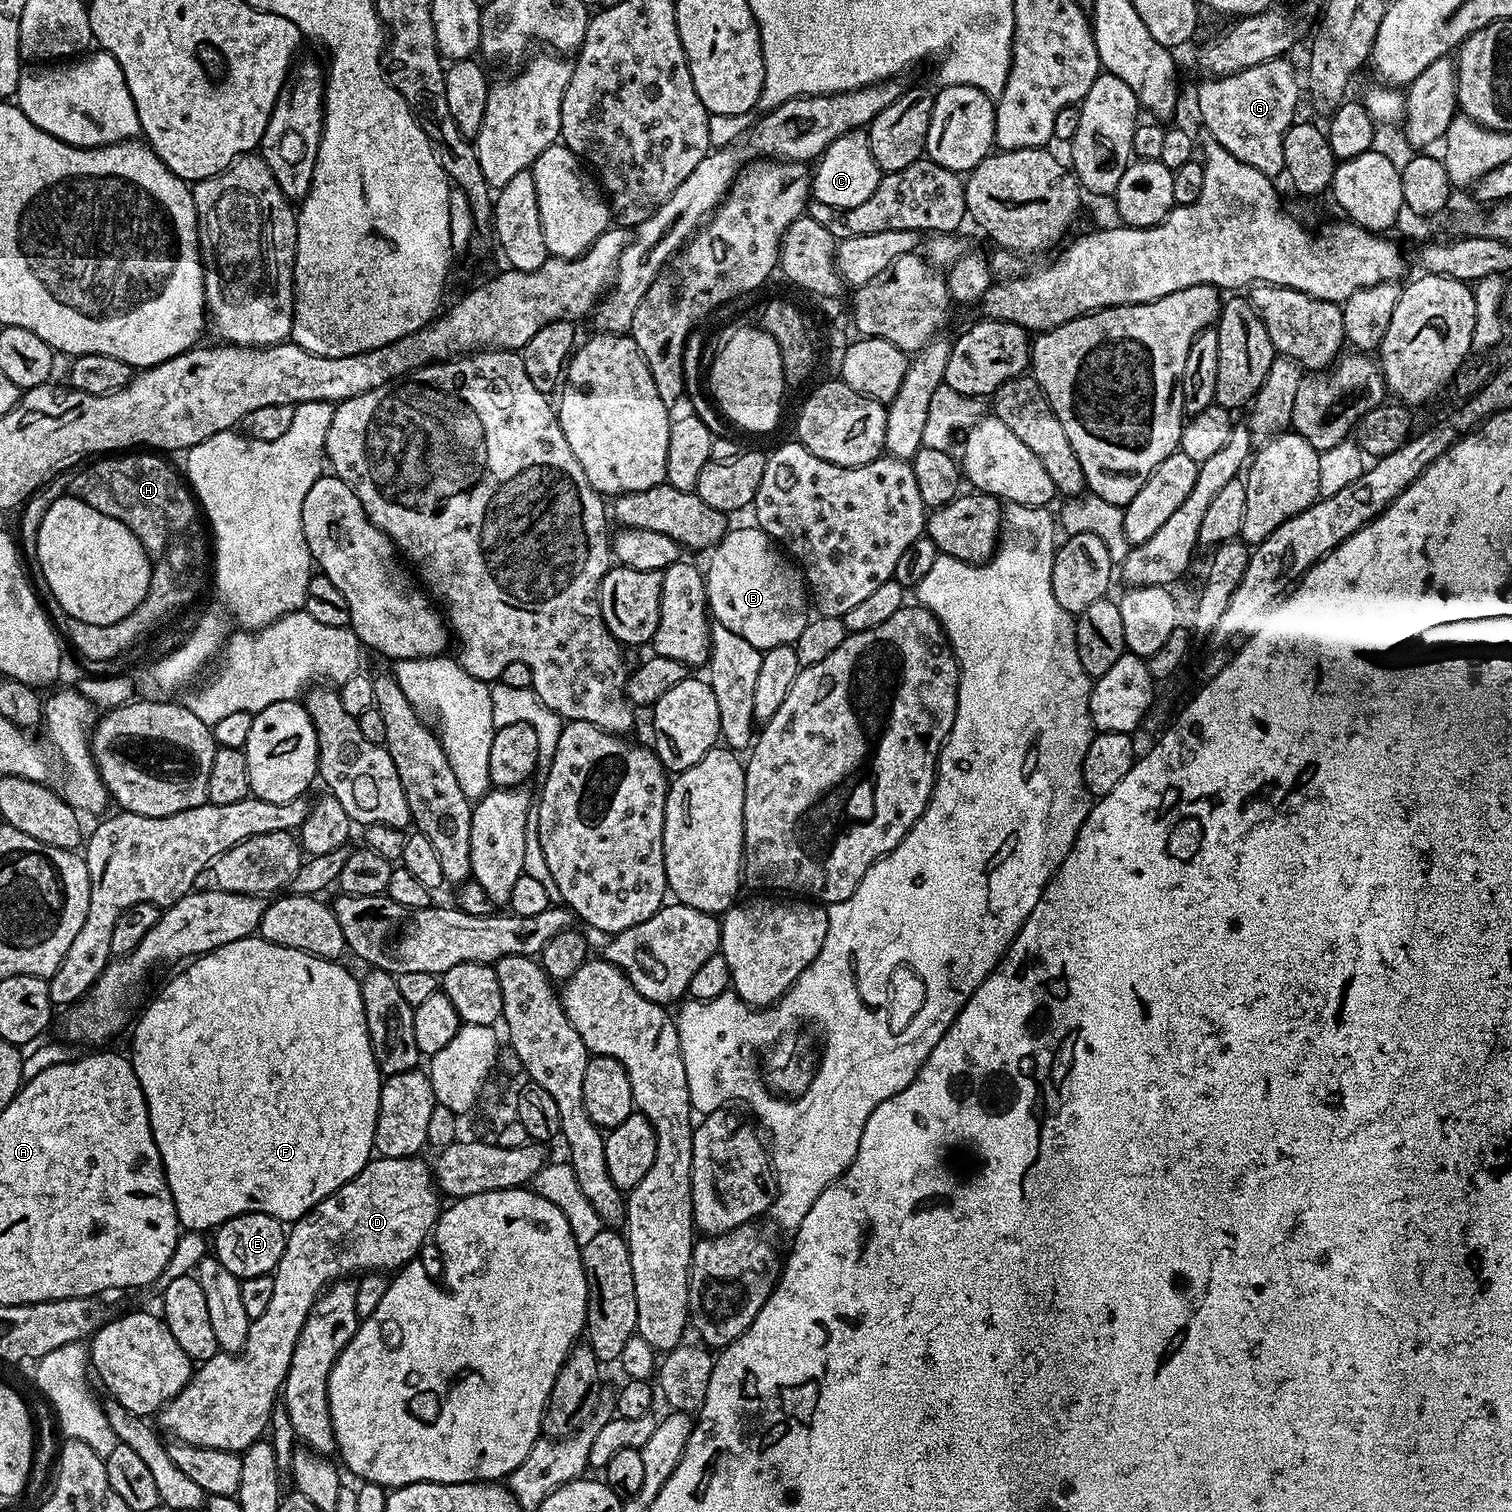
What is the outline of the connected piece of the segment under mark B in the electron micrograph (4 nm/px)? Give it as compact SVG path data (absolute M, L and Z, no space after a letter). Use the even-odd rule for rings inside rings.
M759 526L736 528L725 532L716 547L711 549L706 567L708 585L708 610L715 623L734 630L750 646L767 650L783 644L795 645L798 634L802 634L810 619L810 593L804 582L804 573L777 545L772 537L765 534Z

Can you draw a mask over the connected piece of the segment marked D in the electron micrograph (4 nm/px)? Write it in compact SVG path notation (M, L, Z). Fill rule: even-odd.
M380 1156L369 1160L367 1166L353 1180L315 1204L301 1220L295 1221L287 1229L284 1253L276 1271L271 1273L274 1278L274 1298L270 1298L270 1307L266 1309L266 1314L248 1325L249 1337L272 1336L272 1344L253 1343L243 1355L221 1350L214 1358L203 1361L193 1371L188 1385L160 1409L159 1427L165 1433L168 1431L172 1438L182 1444L210 1446L239 1453L243 1453L245 1448L249 1448L265 1435L272 1418L272 1407L281 1395L290 1358L294 1354L294 1342L298 1342L298 1334L306 1322L308 1311L316 1304L320 1293L327 1285L335 1284L341 1278L351 1277L351 1272L360 1274L365 1270L389 1270L388 1268L399 1270L405 1264L413 1263L417 1259L416 1251L435 1229L442 1211L442 1196L434 1183L434 1172L429 1161L427 1164L420 1159L424 1158Z

